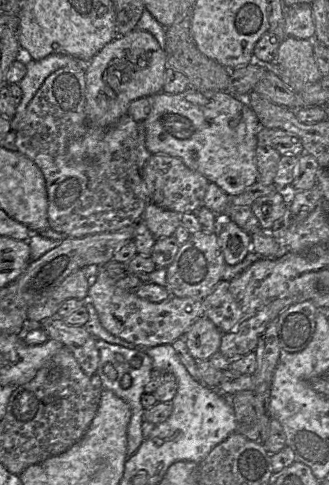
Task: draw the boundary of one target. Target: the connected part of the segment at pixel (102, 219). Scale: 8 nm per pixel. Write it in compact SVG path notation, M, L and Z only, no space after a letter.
M64 67L50 74L26 108L16 131L16 150L31 159L42 171L47 190L49 228L67 237L113 232L140 221L148 196L138 168L138 123L129 114L104 130L103 152L92 162L75 162L68 151L72 141L83 137L89 122L86 115L85 71Z

